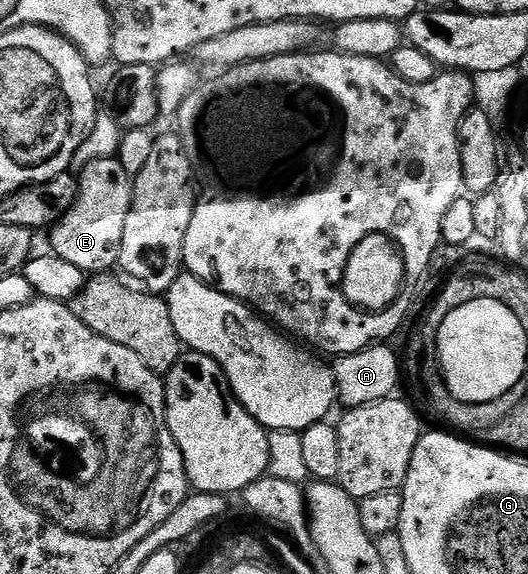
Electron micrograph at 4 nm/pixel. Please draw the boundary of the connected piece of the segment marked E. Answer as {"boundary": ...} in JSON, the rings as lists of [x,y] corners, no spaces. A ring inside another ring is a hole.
{"boundary":[[[113,158],[99,159],[85,164],[86,180],[80,183],[78,198],[66,214],[49,228],[50,247],[53,254],[76,265],[87,273],[106,273],[118,267],[118,254],[124,237],[124,221],[128,221],[134,200],[134,181],[129,174],[117,173]]]}

